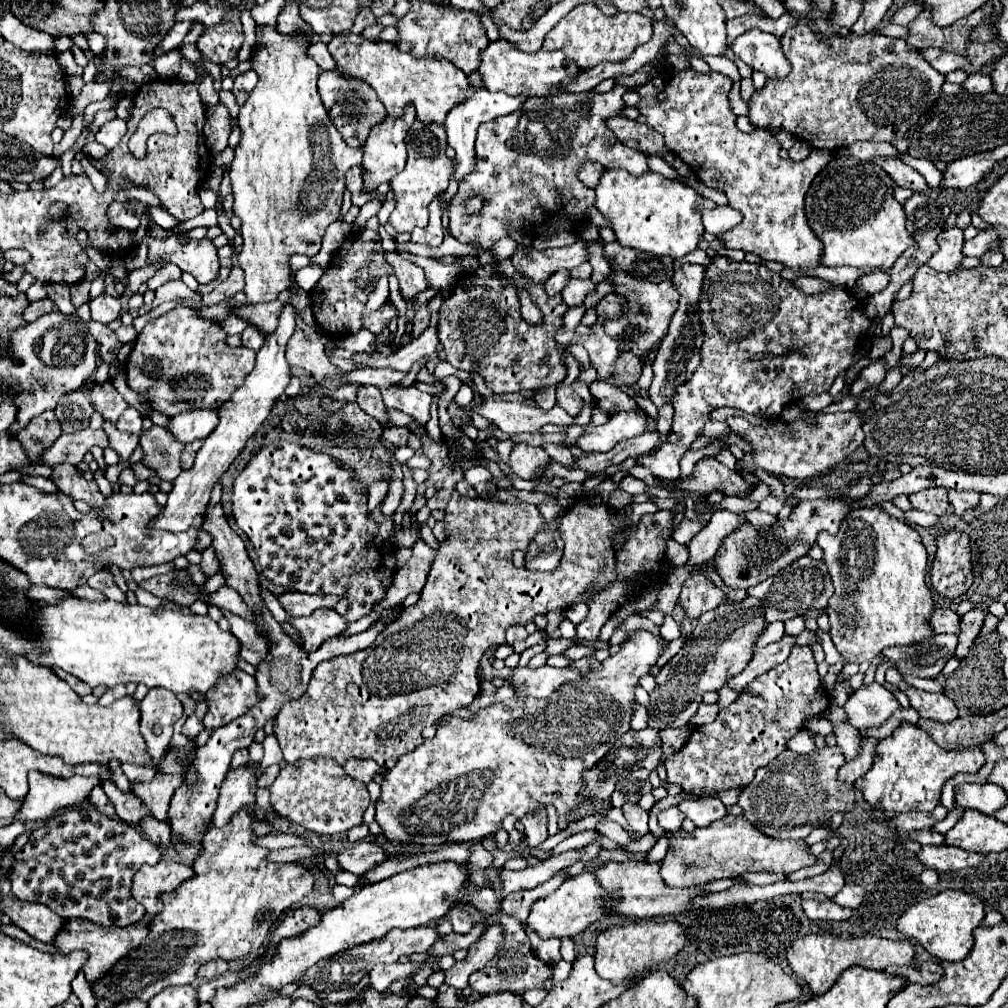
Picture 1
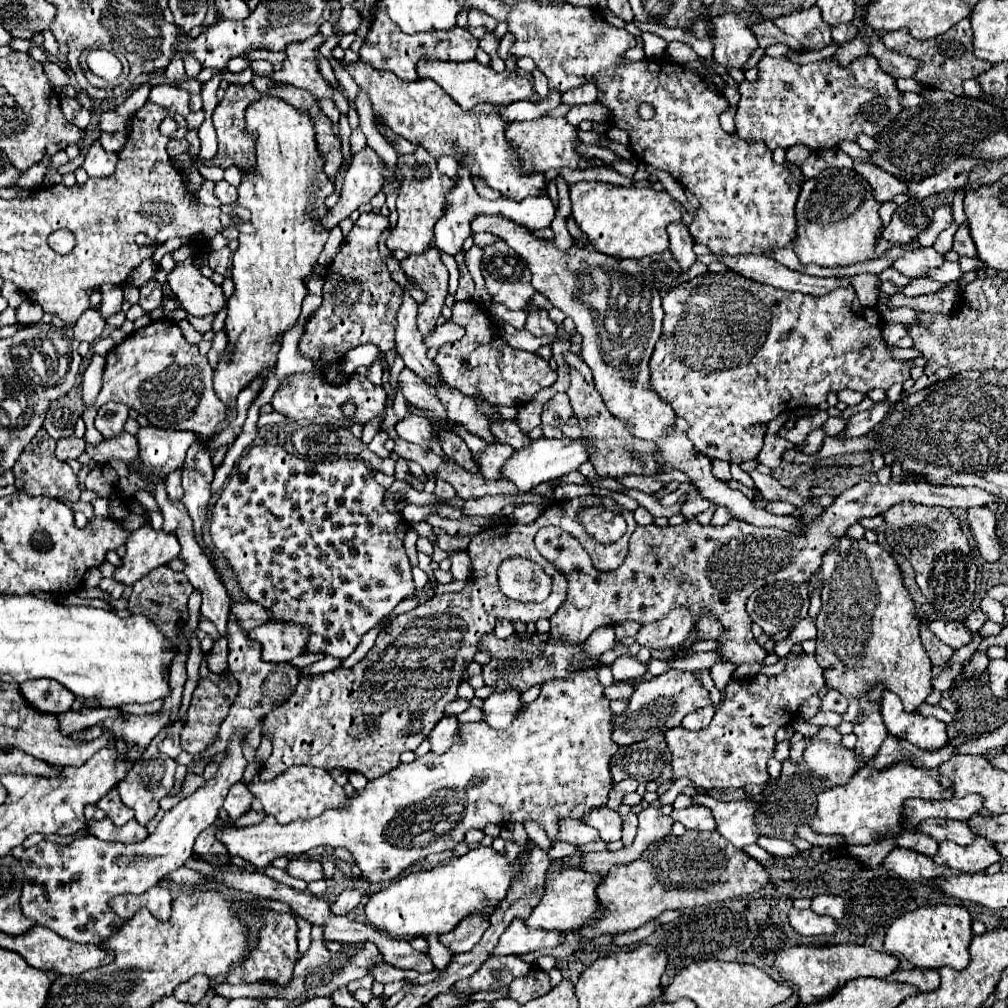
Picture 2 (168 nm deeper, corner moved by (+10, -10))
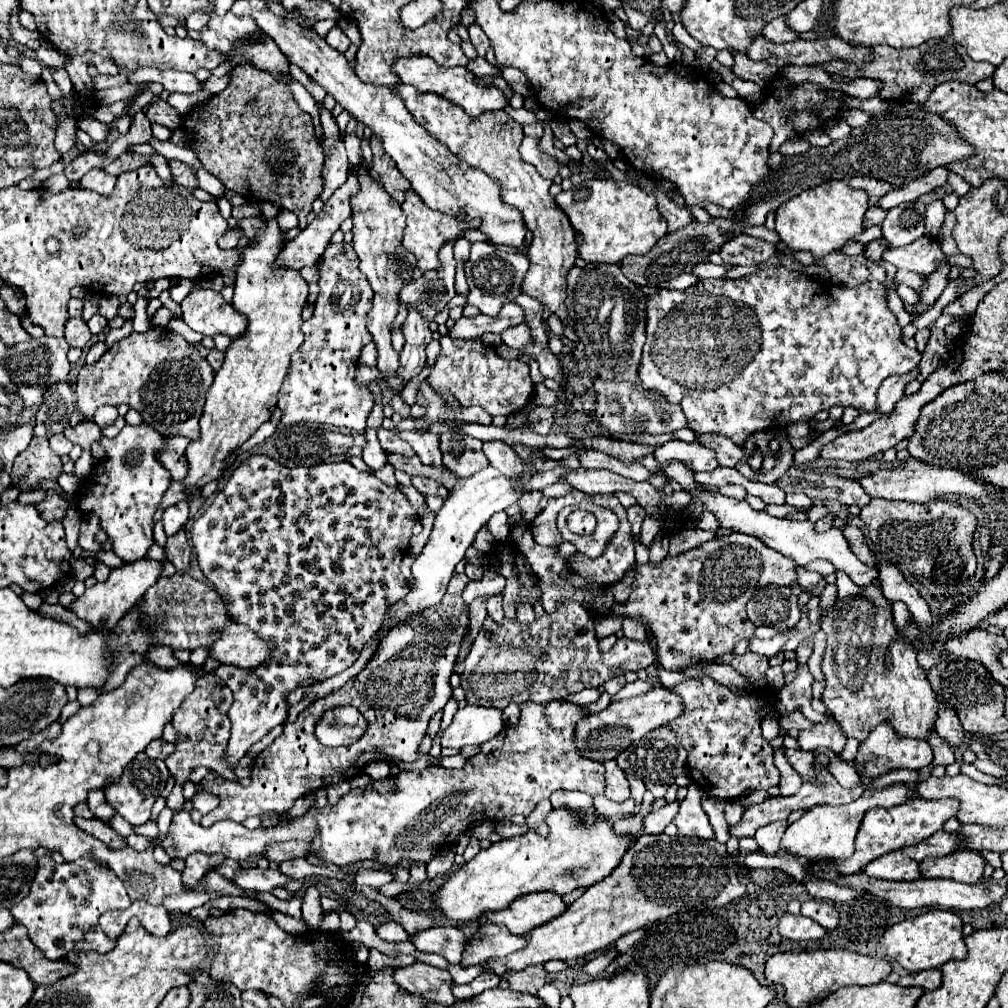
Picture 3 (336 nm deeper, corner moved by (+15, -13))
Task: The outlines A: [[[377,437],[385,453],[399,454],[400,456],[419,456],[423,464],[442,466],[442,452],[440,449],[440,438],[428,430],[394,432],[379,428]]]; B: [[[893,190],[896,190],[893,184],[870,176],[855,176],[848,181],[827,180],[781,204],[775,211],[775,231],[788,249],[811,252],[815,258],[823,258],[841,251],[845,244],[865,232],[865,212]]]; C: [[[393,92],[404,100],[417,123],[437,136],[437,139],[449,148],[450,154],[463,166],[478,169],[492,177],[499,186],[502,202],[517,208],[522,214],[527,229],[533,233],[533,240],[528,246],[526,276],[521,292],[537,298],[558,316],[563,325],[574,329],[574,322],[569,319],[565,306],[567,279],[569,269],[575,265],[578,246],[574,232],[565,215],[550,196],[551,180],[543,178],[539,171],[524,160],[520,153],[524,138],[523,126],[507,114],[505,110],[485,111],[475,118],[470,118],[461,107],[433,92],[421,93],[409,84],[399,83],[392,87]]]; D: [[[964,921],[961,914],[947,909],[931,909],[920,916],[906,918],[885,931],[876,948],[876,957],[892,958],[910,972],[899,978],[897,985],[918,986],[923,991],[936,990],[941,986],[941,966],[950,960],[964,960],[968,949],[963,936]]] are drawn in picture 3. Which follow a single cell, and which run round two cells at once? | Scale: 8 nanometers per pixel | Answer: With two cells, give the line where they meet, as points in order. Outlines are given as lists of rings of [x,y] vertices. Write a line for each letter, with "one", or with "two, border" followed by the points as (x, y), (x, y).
A: two, border (398, 433), (409, 444), (415, 454)
B: two, border (848, 181), (847, 184), (849, 186), (859, 188), (867, 195), (870, 205)
C: one
D: two, border (939, 969), (929, 968), (910, 973)

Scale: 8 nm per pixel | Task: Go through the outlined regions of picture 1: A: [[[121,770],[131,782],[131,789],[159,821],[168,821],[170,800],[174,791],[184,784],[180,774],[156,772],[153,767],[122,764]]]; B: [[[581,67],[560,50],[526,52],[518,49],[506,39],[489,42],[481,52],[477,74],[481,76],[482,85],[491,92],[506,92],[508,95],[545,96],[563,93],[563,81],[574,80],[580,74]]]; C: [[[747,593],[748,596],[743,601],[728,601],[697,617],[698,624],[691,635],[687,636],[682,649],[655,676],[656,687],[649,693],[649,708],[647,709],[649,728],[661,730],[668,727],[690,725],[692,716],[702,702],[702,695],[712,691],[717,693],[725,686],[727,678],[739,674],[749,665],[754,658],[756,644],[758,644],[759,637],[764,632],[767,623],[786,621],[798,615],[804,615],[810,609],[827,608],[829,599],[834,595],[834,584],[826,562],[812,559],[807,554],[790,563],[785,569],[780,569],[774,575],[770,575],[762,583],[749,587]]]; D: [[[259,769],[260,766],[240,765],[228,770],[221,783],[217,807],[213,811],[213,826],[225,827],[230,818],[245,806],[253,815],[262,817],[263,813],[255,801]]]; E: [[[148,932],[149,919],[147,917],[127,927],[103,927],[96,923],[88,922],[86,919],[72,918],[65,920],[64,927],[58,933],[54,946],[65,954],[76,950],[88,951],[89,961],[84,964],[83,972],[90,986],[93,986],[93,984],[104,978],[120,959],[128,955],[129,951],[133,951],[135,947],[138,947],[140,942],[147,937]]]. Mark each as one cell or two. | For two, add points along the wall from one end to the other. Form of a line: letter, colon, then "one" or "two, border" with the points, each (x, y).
A: two, border (157, 772), (149, 780), (133, 782), (131, 784)
B: one
C: two, border (748, 595), (753, 595), (758, 599), (764, 608), (764, 618), (767, 622)
D: one
E: one

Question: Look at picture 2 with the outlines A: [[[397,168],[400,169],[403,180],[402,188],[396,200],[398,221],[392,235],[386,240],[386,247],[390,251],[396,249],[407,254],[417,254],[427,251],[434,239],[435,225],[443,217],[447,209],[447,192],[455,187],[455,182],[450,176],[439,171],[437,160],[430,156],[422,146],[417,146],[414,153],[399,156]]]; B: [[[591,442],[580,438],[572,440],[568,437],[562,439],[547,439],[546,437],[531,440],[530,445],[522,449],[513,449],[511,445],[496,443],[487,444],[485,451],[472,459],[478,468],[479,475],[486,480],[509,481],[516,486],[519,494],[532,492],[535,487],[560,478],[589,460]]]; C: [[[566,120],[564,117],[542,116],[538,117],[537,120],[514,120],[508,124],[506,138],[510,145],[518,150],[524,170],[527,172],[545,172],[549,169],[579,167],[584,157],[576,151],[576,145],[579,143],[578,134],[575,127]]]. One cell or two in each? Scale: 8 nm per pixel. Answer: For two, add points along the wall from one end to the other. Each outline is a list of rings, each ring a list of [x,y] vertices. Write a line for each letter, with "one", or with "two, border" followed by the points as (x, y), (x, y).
A: one
B: two, border (514, 449), (502, 465), (499, 479)
C: one

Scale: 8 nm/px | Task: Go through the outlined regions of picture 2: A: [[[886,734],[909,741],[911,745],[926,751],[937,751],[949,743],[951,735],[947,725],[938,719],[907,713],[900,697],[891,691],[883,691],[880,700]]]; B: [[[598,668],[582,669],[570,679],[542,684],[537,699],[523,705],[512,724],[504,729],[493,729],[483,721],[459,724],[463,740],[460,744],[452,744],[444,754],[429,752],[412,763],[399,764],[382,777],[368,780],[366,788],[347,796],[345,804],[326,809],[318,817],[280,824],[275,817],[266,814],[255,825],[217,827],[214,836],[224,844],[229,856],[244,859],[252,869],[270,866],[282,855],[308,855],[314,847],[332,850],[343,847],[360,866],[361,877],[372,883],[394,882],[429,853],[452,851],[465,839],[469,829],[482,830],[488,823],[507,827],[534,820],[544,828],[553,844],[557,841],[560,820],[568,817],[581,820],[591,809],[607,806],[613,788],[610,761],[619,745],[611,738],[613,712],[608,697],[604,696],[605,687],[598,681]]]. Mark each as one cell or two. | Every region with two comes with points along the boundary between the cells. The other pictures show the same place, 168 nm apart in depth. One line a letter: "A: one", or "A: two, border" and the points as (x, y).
A: one
B: one

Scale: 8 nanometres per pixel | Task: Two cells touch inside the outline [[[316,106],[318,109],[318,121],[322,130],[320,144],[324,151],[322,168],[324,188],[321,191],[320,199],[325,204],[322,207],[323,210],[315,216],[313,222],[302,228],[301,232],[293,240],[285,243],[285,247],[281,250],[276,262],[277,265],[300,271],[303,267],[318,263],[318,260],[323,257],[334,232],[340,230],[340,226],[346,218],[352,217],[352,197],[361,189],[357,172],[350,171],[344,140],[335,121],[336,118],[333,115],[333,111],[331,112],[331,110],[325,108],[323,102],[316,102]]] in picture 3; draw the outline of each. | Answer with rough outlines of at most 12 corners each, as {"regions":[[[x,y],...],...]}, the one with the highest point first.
{"regions":[[[316,102],[324,151],[327,202],[347,180],[350,164],[333,111]],[[357,172],[335,190],[313,222],[285,247],[277,265],[318,263],[334,232],[352,217]]]}

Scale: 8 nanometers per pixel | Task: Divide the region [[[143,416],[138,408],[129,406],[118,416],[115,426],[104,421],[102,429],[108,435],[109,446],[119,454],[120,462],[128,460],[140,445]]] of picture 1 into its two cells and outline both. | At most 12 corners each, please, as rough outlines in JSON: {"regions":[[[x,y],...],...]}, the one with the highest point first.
{"regions":[[[129,406],[118,416],[115,426],[122,432],[140,436],[140,410]],[[106,420],[102,429],[122,463],[140,445],[140,436]]]}

